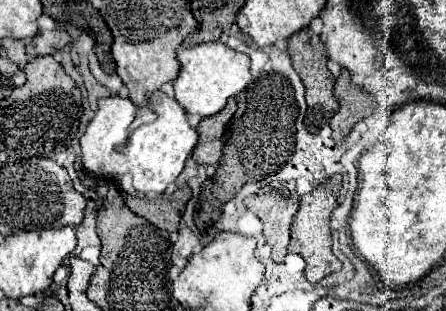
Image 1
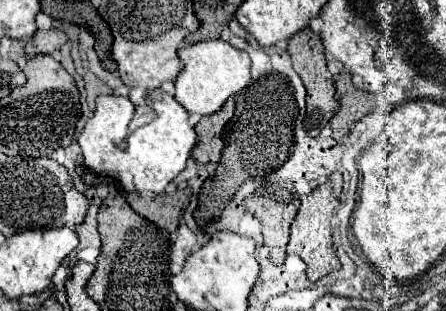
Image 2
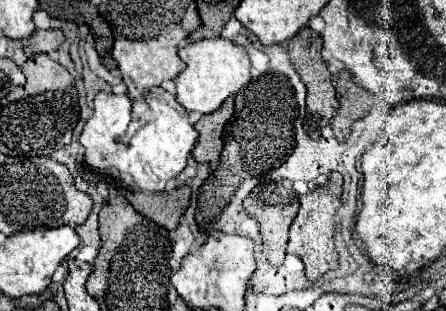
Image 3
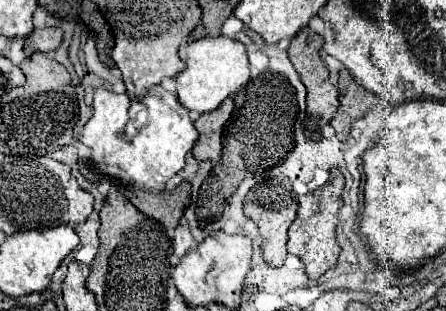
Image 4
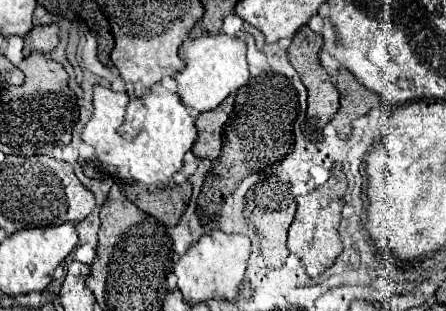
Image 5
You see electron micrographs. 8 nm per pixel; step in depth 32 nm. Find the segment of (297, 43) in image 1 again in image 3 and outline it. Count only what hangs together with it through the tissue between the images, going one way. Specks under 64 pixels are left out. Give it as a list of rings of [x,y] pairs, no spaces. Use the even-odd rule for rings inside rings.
[[[302,28],[288,42],[290,60],[308,90],[310,114],[312,116],[334,116],[338,110],[336,90],[332,84],[332,76],[326,64],[322,62],[320,52],[322,52],[322,38],[310,28]]]

